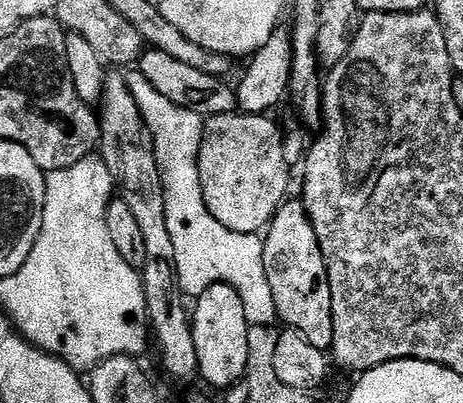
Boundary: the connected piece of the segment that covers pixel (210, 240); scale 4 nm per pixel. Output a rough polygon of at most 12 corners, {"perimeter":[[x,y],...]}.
{"perimeter":[[126,75],[152,135],[181,292],[225,283],[249,324],[278,316],[263,238],[202,197],[205,120]]}

